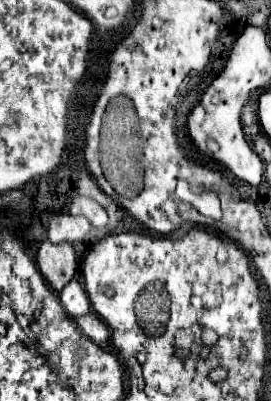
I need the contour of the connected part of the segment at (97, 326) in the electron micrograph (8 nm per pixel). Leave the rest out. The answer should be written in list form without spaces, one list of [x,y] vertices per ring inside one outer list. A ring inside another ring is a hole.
[[[90,311],[88,315],[78,317],[76,323],[78,323],[78,329],[86,337],[90,337],[94,343],[98,343],[98,345],[104,343],[104,341],[108,341],[108,337],[110,337],[106,323],[102,323],[102,319],[98,319],[98,315],[94,315],[94,311]]]

